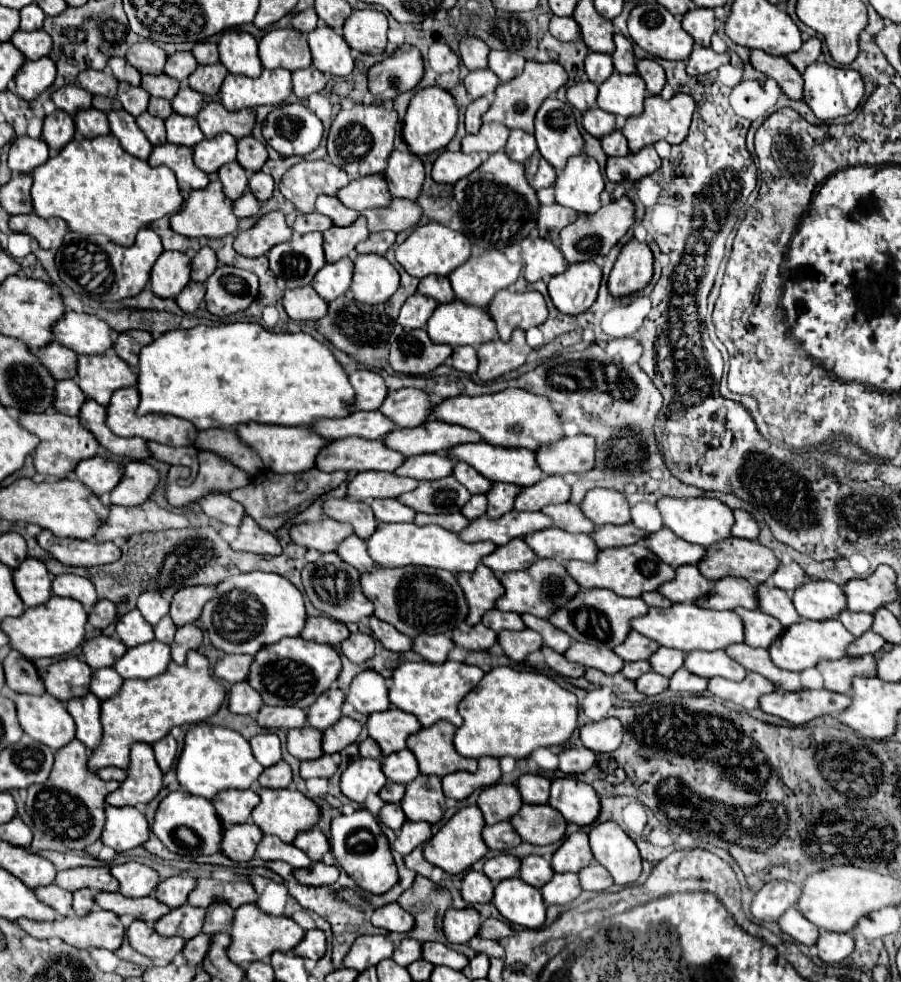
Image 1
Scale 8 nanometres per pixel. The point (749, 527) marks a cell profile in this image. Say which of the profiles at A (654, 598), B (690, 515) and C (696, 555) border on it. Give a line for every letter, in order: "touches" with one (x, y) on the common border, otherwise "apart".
A: apart
B: touches (733, 523)
C: apart

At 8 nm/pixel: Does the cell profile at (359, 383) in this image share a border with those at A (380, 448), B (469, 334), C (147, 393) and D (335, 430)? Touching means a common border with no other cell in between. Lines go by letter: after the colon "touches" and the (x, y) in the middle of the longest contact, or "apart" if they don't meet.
A: apart
B: apart
C: touches (354, 391)
D: touches (366, 410)

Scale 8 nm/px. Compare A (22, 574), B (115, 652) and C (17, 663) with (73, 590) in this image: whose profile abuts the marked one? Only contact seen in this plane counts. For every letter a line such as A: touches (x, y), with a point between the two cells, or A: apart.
A: touches (50, 586)
B: apart
C: apart

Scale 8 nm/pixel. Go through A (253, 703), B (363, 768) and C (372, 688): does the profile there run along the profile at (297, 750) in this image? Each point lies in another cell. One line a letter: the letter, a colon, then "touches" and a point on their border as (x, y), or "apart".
A: apart
B: apart
C: apart

